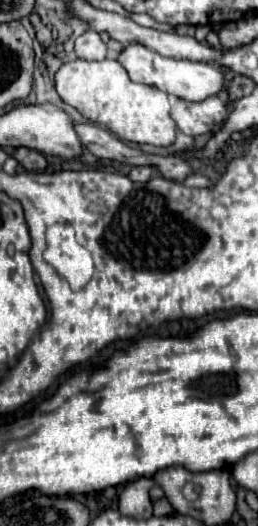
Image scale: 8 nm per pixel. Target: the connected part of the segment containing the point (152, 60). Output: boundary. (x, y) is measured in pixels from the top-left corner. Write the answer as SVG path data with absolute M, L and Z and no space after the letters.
M127 44L121 50L121 54L117 56L117 62L127 70L129 78L133 82L155 86L155 88L159 88L159 90L163 90L167 94L173 94L177 98L191 100L191 102L205 100L205 98L209 98L213 94L219 94L225 88L223 74L221 74L221 70L217 66L211 66L211 64L205 64L205 62L165 58L165 56L159 56L153 50L147 50L141 44Z

